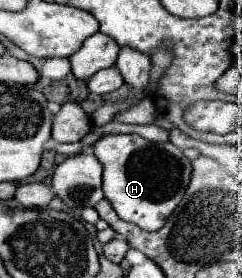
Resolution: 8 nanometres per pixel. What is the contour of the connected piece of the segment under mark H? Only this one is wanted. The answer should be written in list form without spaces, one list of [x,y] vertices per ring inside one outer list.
[[[108,134],[94,142],[92,152],[104,166],[102,190],[118,216],[142,230],[160,230],[190,182],[192,164],[182,150],[170,142],[144,140],[138,134]]]

